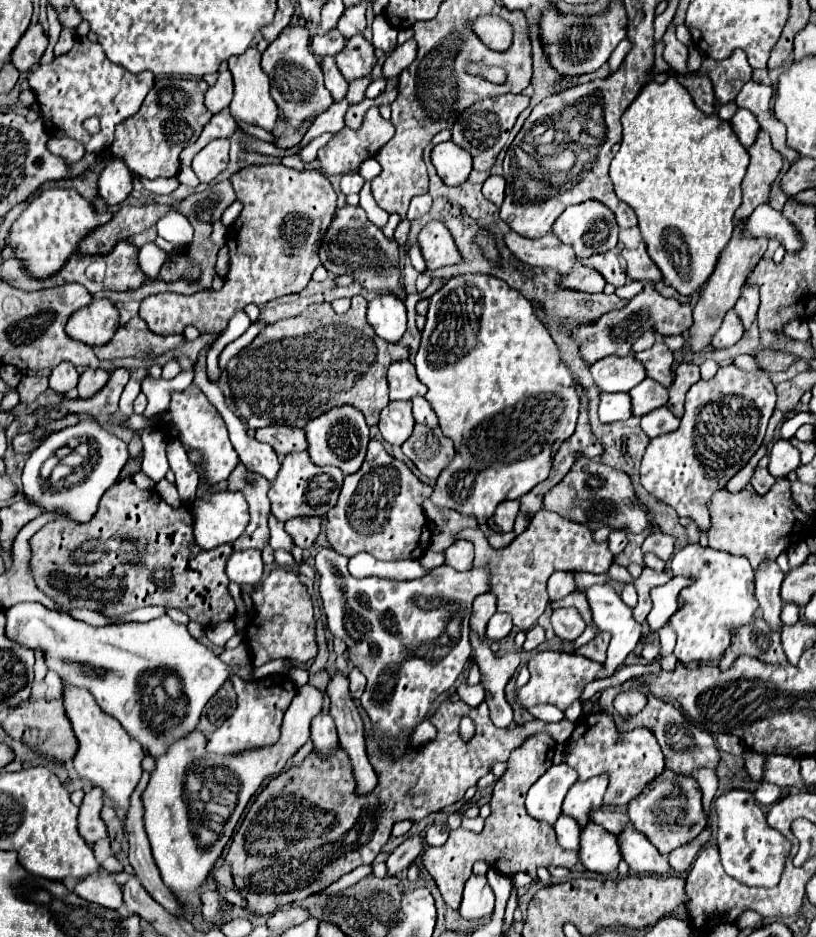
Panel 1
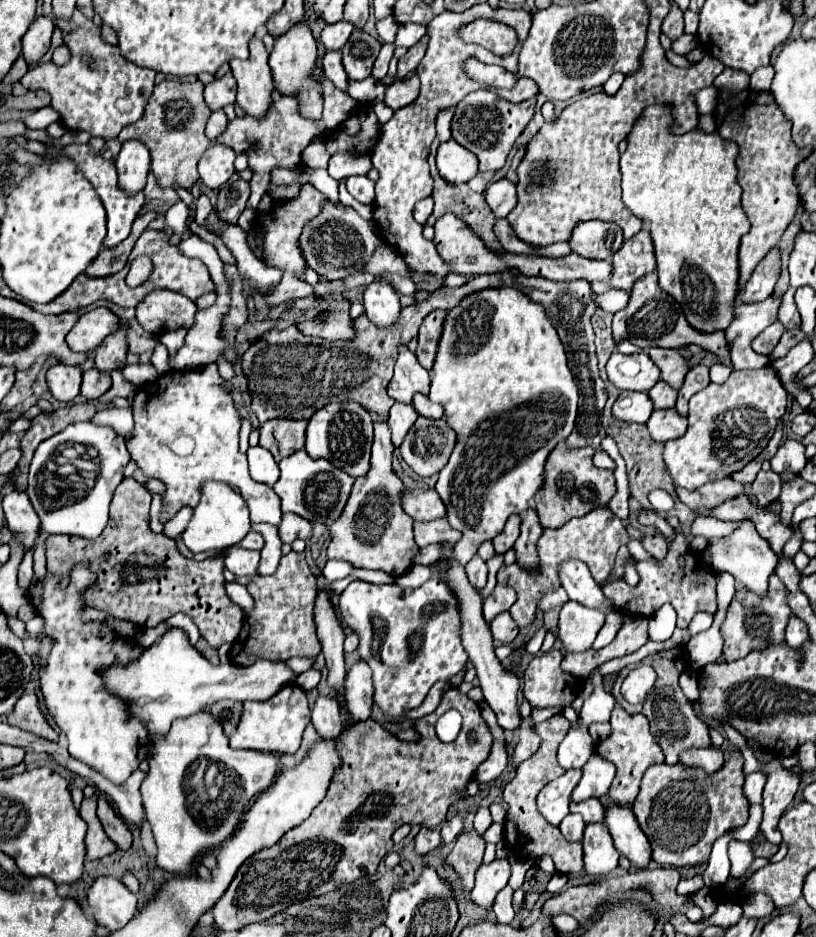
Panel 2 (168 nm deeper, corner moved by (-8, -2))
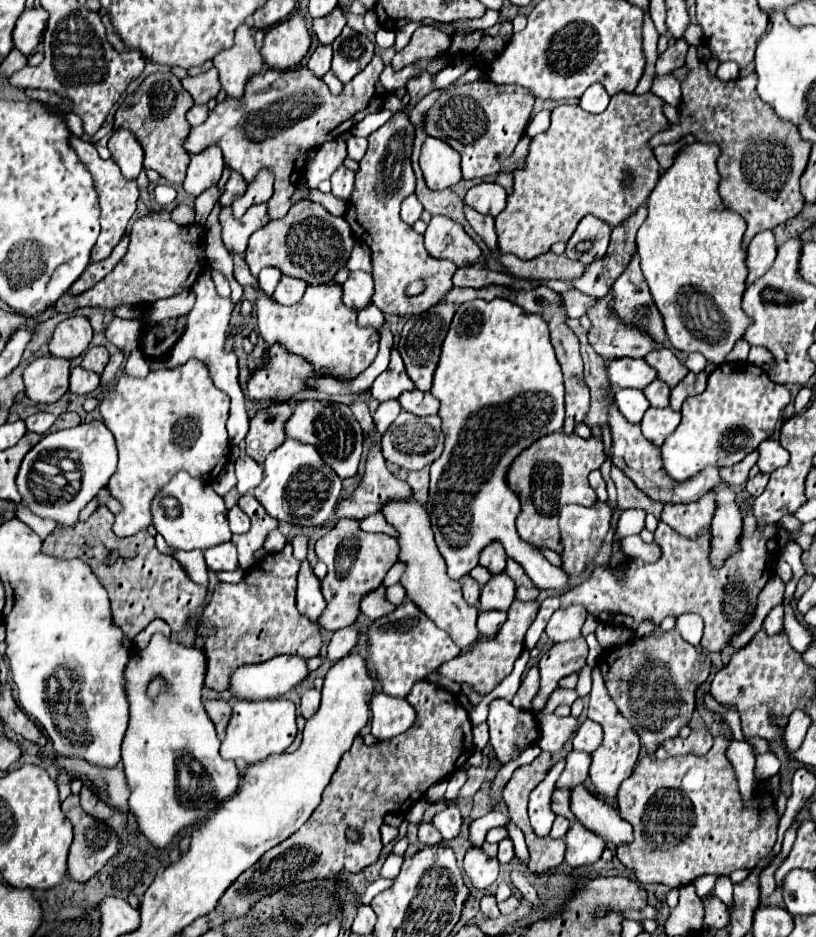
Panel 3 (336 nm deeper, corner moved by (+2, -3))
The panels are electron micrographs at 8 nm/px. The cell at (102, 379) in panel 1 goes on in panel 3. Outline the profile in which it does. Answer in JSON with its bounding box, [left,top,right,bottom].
[70,368,100,394]

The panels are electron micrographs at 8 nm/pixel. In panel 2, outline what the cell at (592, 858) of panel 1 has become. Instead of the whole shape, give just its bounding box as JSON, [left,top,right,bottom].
[584,823,618,875]

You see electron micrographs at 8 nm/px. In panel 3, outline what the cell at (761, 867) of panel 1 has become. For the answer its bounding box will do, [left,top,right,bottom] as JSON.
[714,876,734,908]

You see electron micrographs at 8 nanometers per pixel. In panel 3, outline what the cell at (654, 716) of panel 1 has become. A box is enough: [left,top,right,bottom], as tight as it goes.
[600,630,710,754]

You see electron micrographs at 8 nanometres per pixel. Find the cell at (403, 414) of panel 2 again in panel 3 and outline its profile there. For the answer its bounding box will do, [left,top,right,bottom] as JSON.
[374,400,402,434]

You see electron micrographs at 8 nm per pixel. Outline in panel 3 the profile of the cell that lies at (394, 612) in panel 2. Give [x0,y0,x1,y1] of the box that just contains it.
[368,600,460,698]

